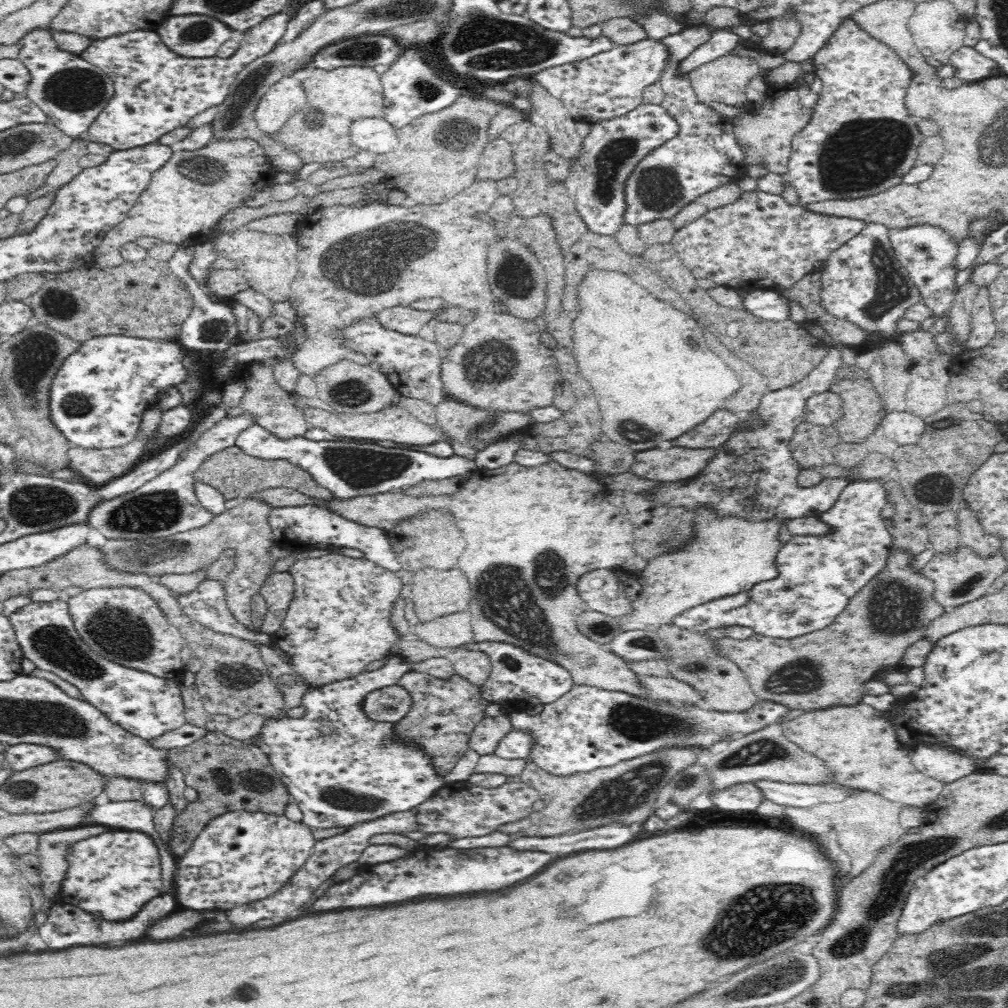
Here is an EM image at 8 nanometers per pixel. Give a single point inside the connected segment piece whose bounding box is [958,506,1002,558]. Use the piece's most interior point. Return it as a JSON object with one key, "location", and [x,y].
{"location":[971,535]}

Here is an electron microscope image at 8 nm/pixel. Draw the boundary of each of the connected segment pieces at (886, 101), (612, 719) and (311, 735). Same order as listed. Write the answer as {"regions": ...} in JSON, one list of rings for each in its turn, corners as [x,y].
{"regions":[[[[851,17],[840,22],[811,60],[814,74],[822,80],[822,89],[811,121],[792,139],[787,172],[787,180],[799,194],[801,204],[866,198],[902,183],[902,178],[916,165],[918,148],[926,139],[916,125],[918,119],[909,114],[905,105],[904,95],[913,79],[913,69],[894,49],[870,36]]],[[[574,685],[568,694],[564,694],[556,702],[544,705],[538,715],[530,715],[529,709],[514,710],[508,715],[511,729],[524,731],[532,735],[532,749],[528,758],[544,772],[554,776],[570,776],[576,773],[587,773],[591,770],[609,767],[620,761],[645,756],[673,746],[688,747],[698,744],[702,749],[710,749],[720,740],[732,740],[739,735],[756,732],[764,726],[776,723],[776,720],[788,713],[788,708],[774,702],[758,702],[756,706],[745,712],[706,712],[697,706],[678,708],[668,701],[644,700],[624,692],[611,692],[592,686]]],[[[396,652],[380,669],[364,671],[322,687],[306,690],[301,705],[305,714],[301,718],[270,717],[262,725],[257,746],[268,756],[274,772],[281,778],[290,799],[302,812],[302,823],[310,830],[333,827],[353,827],[372,822],[383,816],[415,809],[438,794],[448,784],[445,774],[435,769],[433,759],[424,749],[395,731],[398,723],[370,719],[364,711],[364,698],[376,690],[396,686],[400,678],[412,670],[410,664]]]]}

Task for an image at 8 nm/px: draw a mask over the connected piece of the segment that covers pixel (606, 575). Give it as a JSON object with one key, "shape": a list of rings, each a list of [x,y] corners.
{"shape":[[[602,568],[587,572],[580,578],[577,589],[588,611],[621,619],[634,610],[634,602],[626,597],[616,577],[614,569]]]}

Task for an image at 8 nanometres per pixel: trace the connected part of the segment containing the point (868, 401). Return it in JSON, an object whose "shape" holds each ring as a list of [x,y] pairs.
{"shape":[[[838,378],[830,391],[844,400],[845,412],[835,424],[842,442],[864,442],[883,418],[876,389],[866,378]]]}

